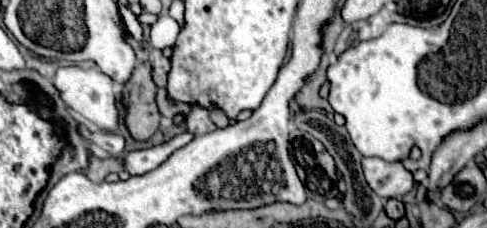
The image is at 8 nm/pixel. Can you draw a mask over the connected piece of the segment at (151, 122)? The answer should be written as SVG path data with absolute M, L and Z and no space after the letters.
M137 62L121 92L121 100L127 110L125 126L133 140L149 140L149 136L157 130L159 112L153 100L155 90L157 86L151 80L151 64Z

